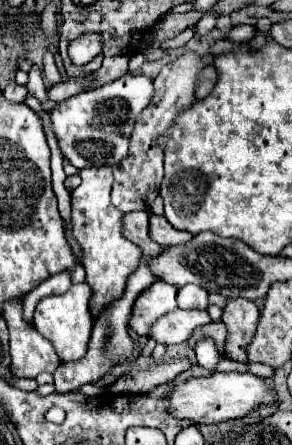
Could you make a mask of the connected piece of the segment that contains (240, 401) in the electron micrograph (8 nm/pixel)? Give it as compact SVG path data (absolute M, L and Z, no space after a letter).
M250 372L238 374L212 374L212 376L200 376L200 378L188 378L186 382L180 382L170 394L168 394L168 412L174 418L190 420L192 424L218 424L232 418L242 418L254 410L258 410L262 404L272 404L272 392L266 386L264 378L254 376Z

